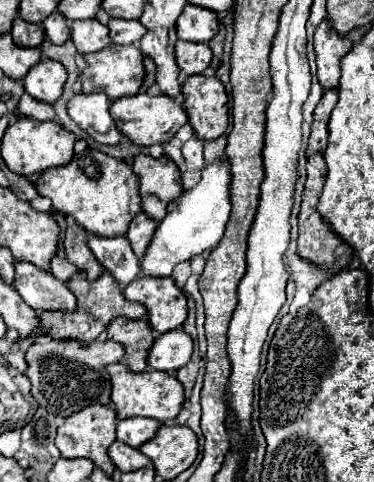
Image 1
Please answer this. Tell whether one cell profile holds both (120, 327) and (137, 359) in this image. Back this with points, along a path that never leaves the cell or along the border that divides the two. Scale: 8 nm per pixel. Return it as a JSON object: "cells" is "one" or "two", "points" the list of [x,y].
{"cells":"one","points":[[132,342]]}

